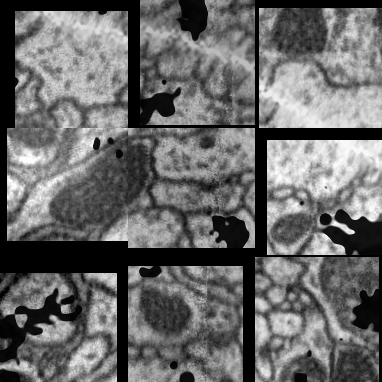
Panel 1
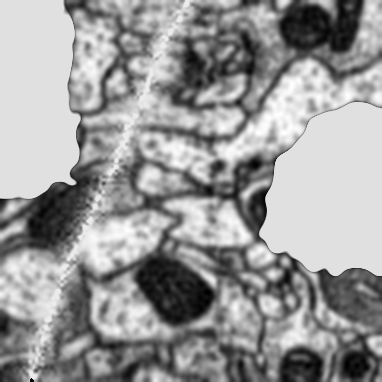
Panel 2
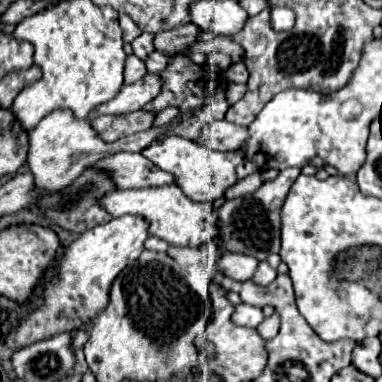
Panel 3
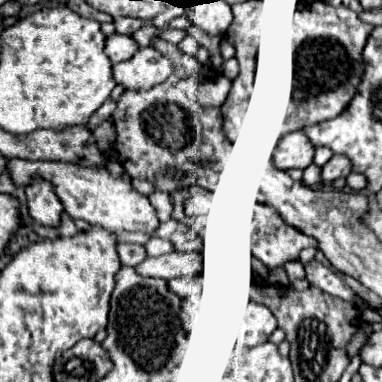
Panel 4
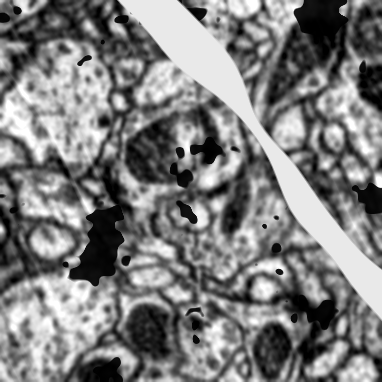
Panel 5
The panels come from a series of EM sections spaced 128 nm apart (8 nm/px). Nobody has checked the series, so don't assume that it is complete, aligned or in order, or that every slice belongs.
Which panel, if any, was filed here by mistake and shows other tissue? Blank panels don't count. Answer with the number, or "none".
none

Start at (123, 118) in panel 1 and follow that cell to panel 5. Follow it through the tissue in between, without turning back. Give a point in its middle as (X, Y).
(164, 79)

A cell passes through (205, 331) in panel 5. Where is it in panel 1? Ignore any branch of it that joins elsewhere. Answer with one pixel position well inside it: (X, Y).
(285, 324)

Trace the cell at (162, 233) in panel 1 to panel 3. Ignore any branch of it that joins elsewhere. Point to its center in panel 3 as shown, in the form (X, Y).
(85, 283)

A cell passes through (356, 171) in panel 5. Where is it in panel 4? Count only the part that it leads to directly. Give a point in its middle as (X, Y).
(356, 181)

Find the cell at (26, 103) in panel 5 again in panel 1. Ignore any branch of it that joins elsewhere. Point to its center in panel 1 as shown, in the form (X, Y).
(85, 54)

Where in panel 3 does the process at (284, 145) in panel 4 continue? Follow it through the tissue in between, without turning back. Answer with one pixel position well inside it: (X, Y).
(223, 134)

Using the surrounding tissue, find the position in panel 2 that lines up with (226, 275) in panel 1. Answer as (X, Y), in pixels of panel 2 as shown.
(236, 251)

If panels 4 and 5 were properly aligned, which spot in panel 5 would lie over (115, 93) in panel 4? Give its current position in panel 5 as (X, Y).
(113, 124)

